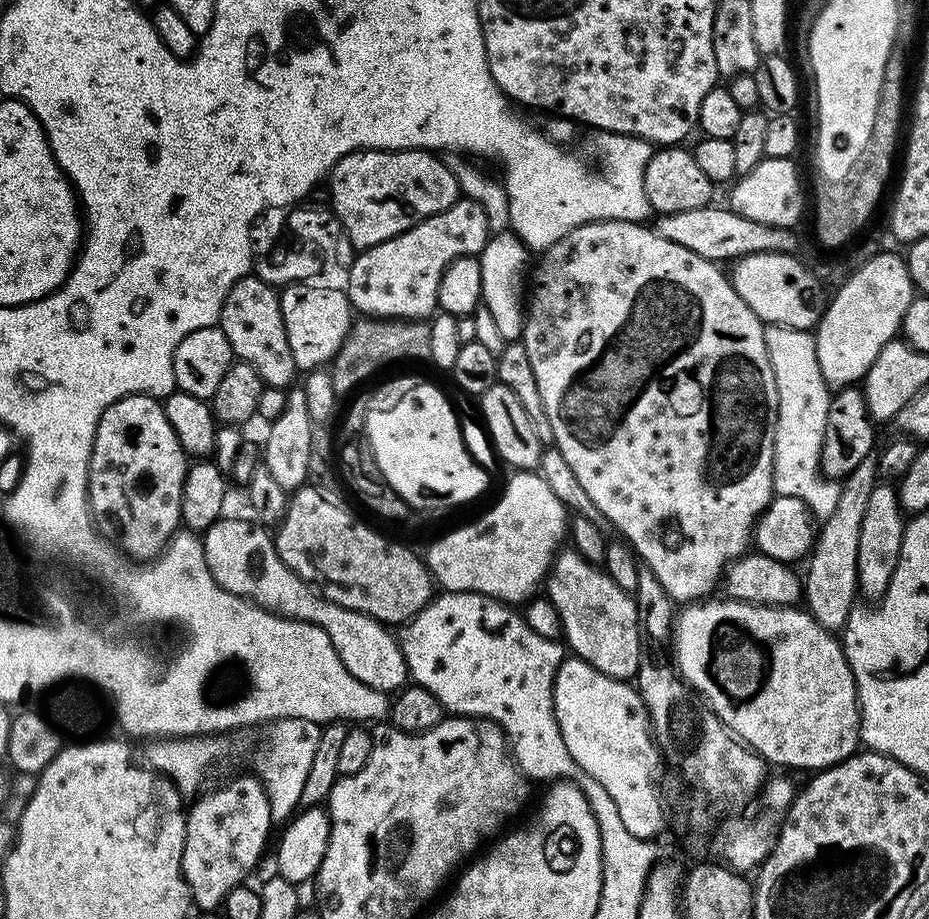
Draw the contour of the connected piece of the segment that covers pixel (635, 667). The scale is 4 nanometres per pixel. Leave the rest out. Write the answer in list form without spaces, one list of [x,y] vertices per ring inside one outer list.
[[[574,550],[561,551],[553,559],[546,577],[546,599],[558,610],[562,640],[573,657],[586,661],[615,680],[631,681],[639,673],[642,663],[639,607],[601,565],[592,564]]]

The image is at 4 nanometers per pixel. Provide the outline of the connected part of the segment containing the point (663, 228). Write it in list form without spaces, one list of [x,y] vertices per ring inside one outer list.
[[[710,203],[698,210],[682,210],[682,214],[657,215],[654,230],[662,238],[670,238],[670,242],[678,242],[678,246],[686,246],[686,250],[694,250],[707,260],[717,262],[735,262],[750,254],[763,252],[795,253],[796,232],[791,228],[775,228],[766,222],[754,222],[754,218],[746,218],[738,214],[731,206],[716,208]]]

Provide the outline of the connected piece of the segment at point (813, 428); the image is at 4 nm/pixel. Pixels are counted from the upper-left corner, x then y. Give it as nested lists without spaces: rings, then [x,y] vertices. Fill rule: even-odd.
[[[768,326],[764,330],[766,354],[772,359],[778,386],[778,414],[774,430],[774,482],[776,496],[811,497],[820,475],[822,438],[826,434],[826,410],[830,399],[828,383],[818,370],[816,338],[811,331]]]

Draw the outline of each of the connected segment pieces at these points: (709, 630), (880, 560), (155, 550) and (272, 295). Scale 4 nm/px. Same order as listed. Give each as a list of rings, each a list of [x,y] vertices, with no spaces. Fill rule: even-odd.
[[[708,598],[703,602],[692,602],[679,609],[674,620],[674,627],[670,637],[672,652],[676,655],[674,667],[681,680],[688,685],[693,693],[705,696],[716,713],[716,717],[732,731],[737,740],[748,745],[752,751],[757,752],[769,765],[781,764],[784,768],[812,768],[819,770],[828,768],[831,764],[844,760],[857,751],[860,744],[860,703],[856,700],[856,683],[854,676],[846,661],[841,641],[813,618],[807,610],[796,606],[777,606],[767,608],[764,604],[744,604],[741,600],[723,598]]]
[[[878,482],[870,490],[866,505],[866,515],[862,517],[862,534],[858,534],[858,592],[861,597],[869,596],[869,601],[879,601],[894,578],[894,570],[900,561],[902,538],[906,513],[898,502],[897,489],[888,482]]]
[[[133,394],[124,396],[118,402],[114,402],[105,410],[102,414],[102,418],[98,422],[98,430],[94,434],[92,453],[90,454],[90,462],[88,463],[88,506],[97,529],[99,529],[103,535],[107,536],[109,541],[119,545],[133,561],[148,562],[159,556],[160,553],[164,551],[169,541],[171,541],[172,537],[177,535],[178,529],[182,524],[180,519],[182,486],[186,482],[189,463],[189,457],[186,455],[183,446],[178,442],[178,434],[174,434],[174,426],[170,426],[170,422],[166,418],[163,403],[161,403],[157,397],[147,394]]]
[[[259,275],[243,276],[226,294],[226,302],[220,311],[218,327],[226,334],[236,360],[244,360],[264,380],[269,388],[287,389],[298,376],[294,357],[290,355],[290,342],[286,338],[286,326],[282,322],[280,293]]]

